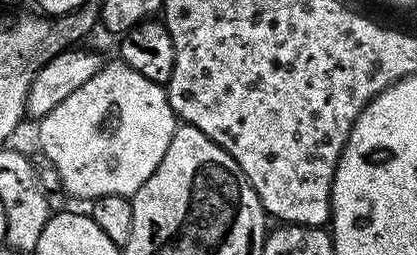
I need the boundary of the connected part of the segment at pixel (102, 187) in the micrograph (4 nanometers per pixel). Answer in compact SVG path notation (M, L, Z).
M104 63L103 69L93 74L81 90L73 90L61 106L56 106L37 124L42 155L53 162L63 189L71 198L92 201L96 196L134 196L145 178L161 166L161 158L165 158L165 150L169 150L169 142L173 142L177 117L169 106L166 87L149 82L149 78L137 74L137 70L127 64L114 63Z

